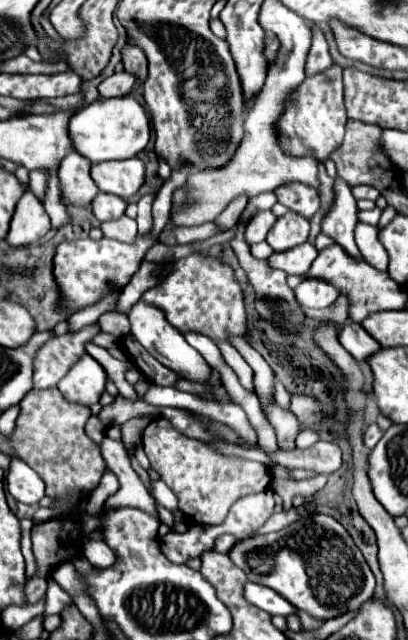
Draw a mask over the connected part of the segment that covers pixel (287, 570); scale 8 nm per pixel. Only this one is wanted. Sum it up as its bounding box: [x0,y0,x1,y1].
[229,513,375,621]

